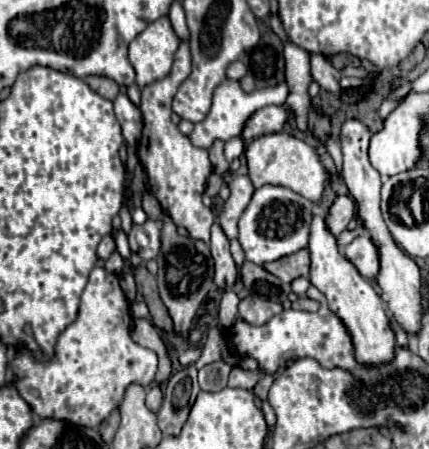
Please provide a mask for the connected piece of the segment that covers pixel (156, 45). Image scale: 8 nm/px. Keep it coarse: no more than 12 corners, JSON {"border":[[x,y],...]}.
{"border":[[169,17],[129,43],[137,85],[171,69],[179,37]]}

